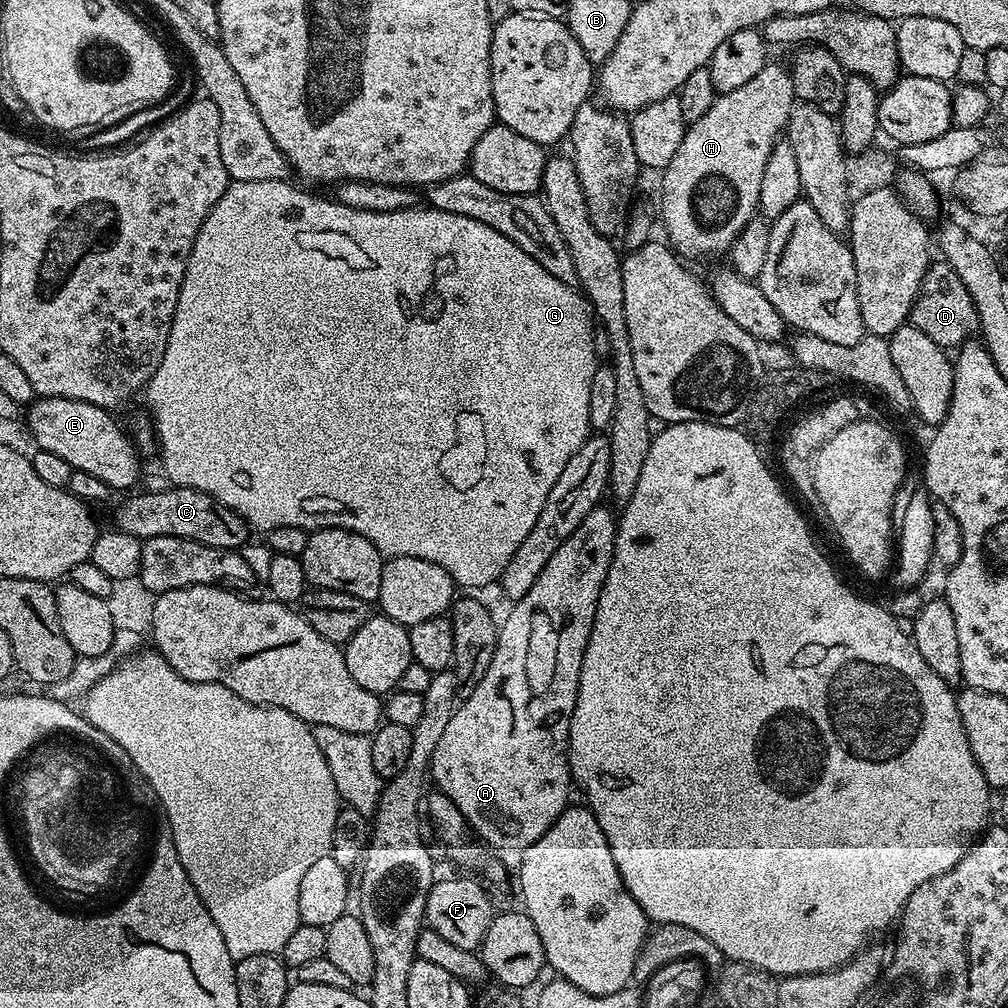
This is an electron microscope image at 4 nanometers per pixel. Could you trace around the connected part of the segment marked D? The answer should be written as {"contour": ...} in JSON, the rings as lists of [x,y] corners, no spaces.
{"contour":[[[945,262],[929,263],[922,278],[920,293],[912,307],[910,323],[918,330],[922,330],[922,334],[926,334],[926,338],[931,338],[940,348],[956,350],[971,337],[968,336],[971,332],[977,331],[978,322],[975,304],[958,274]]]}

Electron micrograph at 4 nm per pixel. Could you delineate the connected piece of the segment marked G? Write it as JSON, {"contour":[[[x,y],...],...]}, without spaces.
{"contour":[[[233,180],[233,181],[231,181],[231,183],[229,183],[229,186],[228,186],[228,189],[226,189],[226,190],[225,190],[225,191],[224,191],[224,193],[223,193],[223,194],[222,194],[222,198],[218,198],[218,202],[217,202],[217,203],[216,203],[216,205],[214,205],[214,207],[212,207],[212,208],[211,208],[211,209],[210,209],[210,210],[209,210],[209,211],[208,211],[208,217],[207,217],[207,218],[206,218],[206,219],[204,219],[204,221],[203,221],[203,222],[202,222],[202,226],[201,226],[201,227],[200,227],[200,229],[199,229],[199,230],[198,230],[198,234],[197,234],[197,235],[196,235],[196,237],[195,237],[195,238],[194,238],[194,246],[193,246],[193,247],[192,247],[192,249],[191,249],[191,250],[190,250],[190,258],[189,258],[189,259],[188,259],[188,265],[187,265],[187,266],[186,266],[186,274],[185,274],[185,275],[184,275],[184,281],[183,281],[183,282],[182,282],[182,290],[181,290],[181,291],[180,291],[180,293],[179,293],[179,294],[178,294],[178,306],[177,306],[177,307],[176,307],[176,309],[175,309],[175,310],[174,310],[174,322],[173,322],[173,323],[172,323],[172,325],[171,325],[171,326],[170,326],[170,334],[169,334],[169,335],[168,335],[168,341],[167,341],[167,342],[166,342],[166,354],[162,354],[162,362],[158,362],[158,370],[154,370],[154,378],[153,378],[153,379],[152,379],[152,381],[150,381],[150,383],[149,383],[149,384],[148,384],[148,387],[147,387],[147,389],[146,389],[146,397],[147,397],[147,396],[148,396],[148,408],[149,408],[149,410],[150,410],[150,411],[152,411],[152,416],[151,416],[151,415],[150,415],[150,420],[151,420],[151,423],[152,423],[152,424],[153,424],[153,425],[154,425],[154,436],[155,436],[155,439],[156,439],[156,440],[157,440],[157,441],[158,441],[158,448],[159,448],[159,444],[160,444],[160,460],[161,460],[161,462],[162,462],[162,463],[164,463],[164,472],[165,472],[165,474],[166,474],[166,475],[168,475],[168,480],[167,480],[167,483],[168,483],[168,484],[169,484],[169,485],[172,485],[172,486],[175,486],[175,487],[178,487],[178,488],[193,488],[193,489],[194,489],[194,490],[202,490],[202,491],[203,491],[203,492],[205,492],[205,493],[206,493],[206,494],[210,494],[210,495],[211,495],[211,496],[212,496],[212,497],[214,497],[214,499],[215,499],[215,500],[217,500],[217,501],[218,501],[218,502],[219,502],[219,503],[220,503],[220,504],[221,504],[221,505],[222,505],[222,506],[226,506],[226,507],[227,507],[227,508],[229,508],[229,509],[230,509],[230,510],[234,510],[234,511],[235,511],[235,512],[236,512],[236,513],[238,513],[238,514],[239,514],[239,515],[240,515],[240,517],[242,517],[242,519],[243,519],[243,520],[245,520],[245,522],[246,522],[246,523],[247,523],[247,524],[248,524],[248,526],[249,526],[249,529],[252,529],[252,530],[255,530],[255,531],[256,531],[256,528],[257,528],[257,530],[258,530],[258,531],[260,531],[260,534],[266,534],[266,533],[267,533],[267,532],[269,532],[269,531],[270,531],[270,530],[274,530],[274,529],[275,529],[275,528],[277,528],[277,527],[278,527],[278,526],[319,526],[319,527],[322,527],[322,528],[345,528],[345,529],[346,529],[346,530],[350,530],[350,531],[351,531],[351,532],[357,532],[357,533],[358,533],[358,534],[362,534],[362,538],[366,538],[366,539],[367,539],[367,540],[369,540],[369,541],[370,541],[370,542],[374,542],[374,546],[375,546],[375,547],[376,547],[376,549],[377,549],[377,550],[379,550],[379,552],[380,552],[380,555],[381,555],[381,556],[383,556],[383,557],[385,557],[385,558],[391,558],[391,557],[393,557],[393,556],[405,556],[405,557],[406,557],[406,558],[422,558],[422,559],[423,559],[423,560],[425,560],[425,561],[426,561],[426,562],[434,562],[434,563],[435,563],[435,564],[437,564],[437,565],[438,565],[438,566],[442,566],[442,570],[446,570],[446,571],[447,571],[447,572],[448,572],[448,573],[449,573],[449,574],[450,574],[450,578],[451,578],[451,579],[452,579],[452,583],[453,583],[453,584],[455,584],[455,585],[457,585],[457,586],[459,586],[459,587],[460,587],[460,588],[461,588],[461,589],[464,589],[464,590],[476,590],[476,589],[472,589],[472,588],[480,588],[480,587],[482,587],[482,586],[483,586],[483,584],[488,584],[488,583],[490,583],[490,582],[491,582],[491,580],[492,580],[492,583],[493,583],[493,582],[496,582],[496,581],[499,581],[499,579],[500,579],[500,575],[501,575],[501,574],[502,574],[502,570],[503,570],[503,569],[504,569],[504,567],[505,567],[505,566],[506,566],[506,562],[510,562],[510,558],[511,558],[511,557],[512,557],[512,555],[513,555],[513,554],[514,554],[514,550],[518,550],[518,546],[522,546],[522,542],[523,542],[523,540],[524,540],[524,539],[526,539],[526,534],[530,534],[530,530],[534,530],[534,522],[538,522],[538,514],[542,514],[542,502],[546,502],[546,494],[550,494],[550,486],[554,486],[554,482],[555,482],[555,481],[556,481],[556,479],[557,479],[557,478],[558,478],[558,474],[562,474],[562,466],[566,466],[566,462],[570,462],[570,458],[571,458],[571,457],[572,457],[572,455],[573,455],[573,454],[574,454],[574,453],[576,453],[576,451],[578,451],[578,450],[579,450],[579,449],[580,449],[580,447],[581,447],[581,446],[582,446],[582,445],[583,445],[583,444],[584,444],[584,441],[585,441],[585,440],[587,440],[587,439],[588,439],[588,437],[589,437],[589,435],[590,435],[590,429],[589,429],[589,426],[588,426],[588,411],[589,411],[589,410],[590,410],[590,382],[591,382],[591,381],[592,381],[592,379],[593,379],[593,378],[594,378],[594,374],[595,374],[595,373],[596,373],[596,369],[597,369],[597,367],[598,367],[598,361],[596,361],[596,360],[598,360],[598,353],[597,353],[597,352],[596,352],[596,351],[595,351],[595,350],[594,350],[594,342],[593,342],[593,341],[592,341],[592,329],[593,329],[593,327],[594,327],[594,316],[593,316],[593,313],[592,313],[592,312],[591,312],[591,311],[590,311],[590,305],[589,305],[589,303],[588,303],[588,301],[587,301],[587,299],[585,299],[585,297],[584,297],[584,296],[583,296],[583,295],[581,295],[581,293],[580,293],[580,292],[579,292],[579,291],[577,291],[577,289],[576,289],[576,288],[575,288],[575,287],[573,287],[573,285],[571,285],[571,284],[563,284],[563,283],[562,283],[562,282],[558,282],[558,278],[554,278],[554,274],[550,274],[550,270],[542,270],[542,266],[538,266],[538,262],[534,262],[534,258],[530,258],[530,254],[526,254],[526,250],[522,250],[522,249],[521,249],[521,248],[519,248],[519,247],[518,247],[518,246],[514,246],[514,242],[510,242],[510,238],[506,238],[506,237],[505,237],[505,236],[503,236],[503,235],[502,235],[502,234],[498,234],[498,230],[490,230],[490,226],[486,226],[486,225],[485,225],[485,224],[483,224],[483,223],[482,223],[482,222],[478,222],[478,221],[477,221],[477,220],[475,220],[475,219],[474,219],[474,218],[462,218],[462,214],[450,214],[450,213],[449,213],[449,212],[443,212],[443,211],[442,211],[442,210],[438,210],[438,209],[437,209],[437,208],[434,208],[434,207],[431,207],[431,206],[417,206],[417,207],[414,207],[414,208],[410,208],[410,209],[396,209],[396,210],[394,210],[394,211],[393,211],[393,212],[388,212],[388,213],[374,213],[374,212],[371,212],[371,211],[370,211],[370,210],[364,210],[364,209],[351,209],[351,208],[350,208],[350,206],[346,206],[346,205],[342,205],[342,204],[337,204],[337,203],[336,203],[336,201],[335,201],[335,200],[334,200],[334,199],[332,199],[332,198],[327,198],[327,200],[323,200],[323,198],[322,198],[322,197],[320,197],[320,196],[311,196],[311,194],[310,194],[310,193],[308,193],[308,192],[303,192],[303,190],[302,190],[302,189],[300,189],[300,188],[295,188],[295,186],[294,186],[294,185],[292,185],[292,182],[289,182],[289,181],[288,181],[288,180],[280,180],[280,181],[236,181],[236,180]]]}

